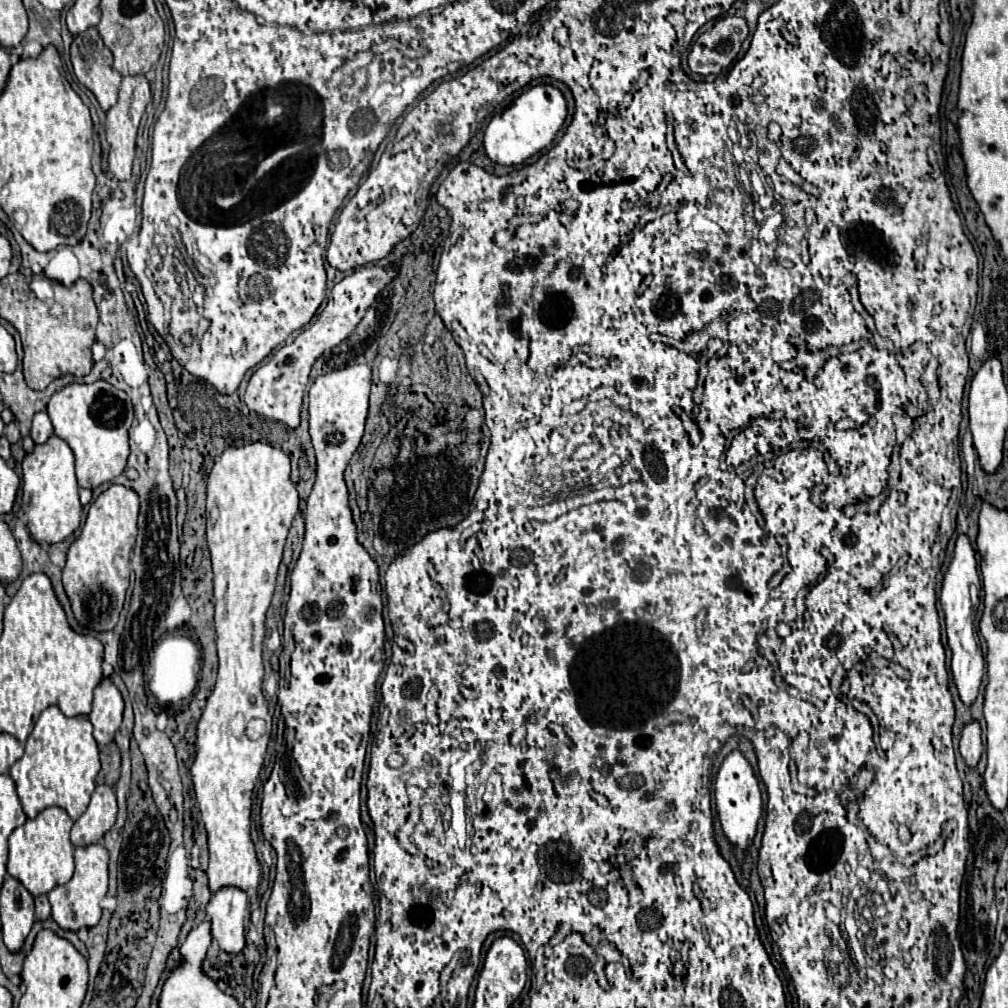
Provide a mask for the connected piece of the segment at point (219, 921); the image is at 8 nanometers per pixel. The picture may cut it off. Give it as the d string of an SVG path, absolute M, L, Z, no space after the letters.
M223 886L211 894L207 914L211 918L211 934L225 952L241 952L245 948L245 918L249 898L245 890Z

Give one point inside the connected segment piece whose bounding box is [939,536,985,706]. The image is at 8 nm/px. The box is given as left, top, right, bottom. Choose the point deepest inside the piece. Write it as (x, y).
(967, 665)

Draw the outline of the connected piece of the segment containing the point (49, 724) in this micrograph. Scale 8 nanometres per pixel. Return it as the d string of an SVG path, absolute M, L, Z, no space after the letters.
M49 706L35 722L25 744L25 754L11 766L9 774L17 782L19 800L29 818L35 818L47 806L61 806L67 810L71 820L75 820L91 800L99 768L99 750L89 718L67 718L57 706Z

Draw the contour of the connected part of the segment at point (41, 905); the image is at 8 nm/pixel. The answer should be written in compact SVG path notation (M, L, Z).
M41 894L41 896L35 898L35 918L37 920L45 920L49 916L51 916L51 904L49 904L47 896Z

